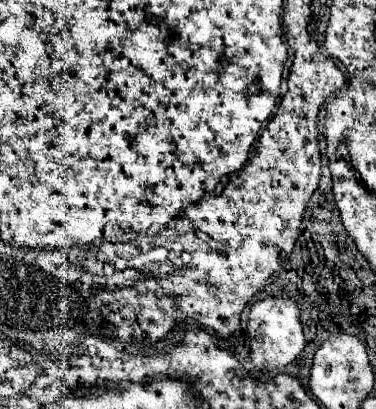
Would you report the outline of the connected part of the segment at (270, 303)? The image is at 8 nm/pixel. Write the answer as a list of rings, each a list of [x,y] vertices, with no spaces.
[[[270,296],[252,304],[248,320],[248,336],[250,336],[250,360],[256,370],[274,372],[280,370],[282,366],[292,364],[306,344],[296,302],[290,298]]]

